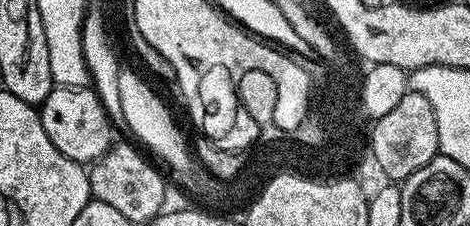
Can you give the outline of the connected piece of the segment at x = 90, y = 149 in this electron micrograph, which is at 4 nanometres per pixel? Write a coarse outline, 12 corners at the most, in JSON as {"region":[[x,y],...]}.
{"region":[[57,86],[40,106],[56,151],[93,163],[112,124],[93,88]]}

